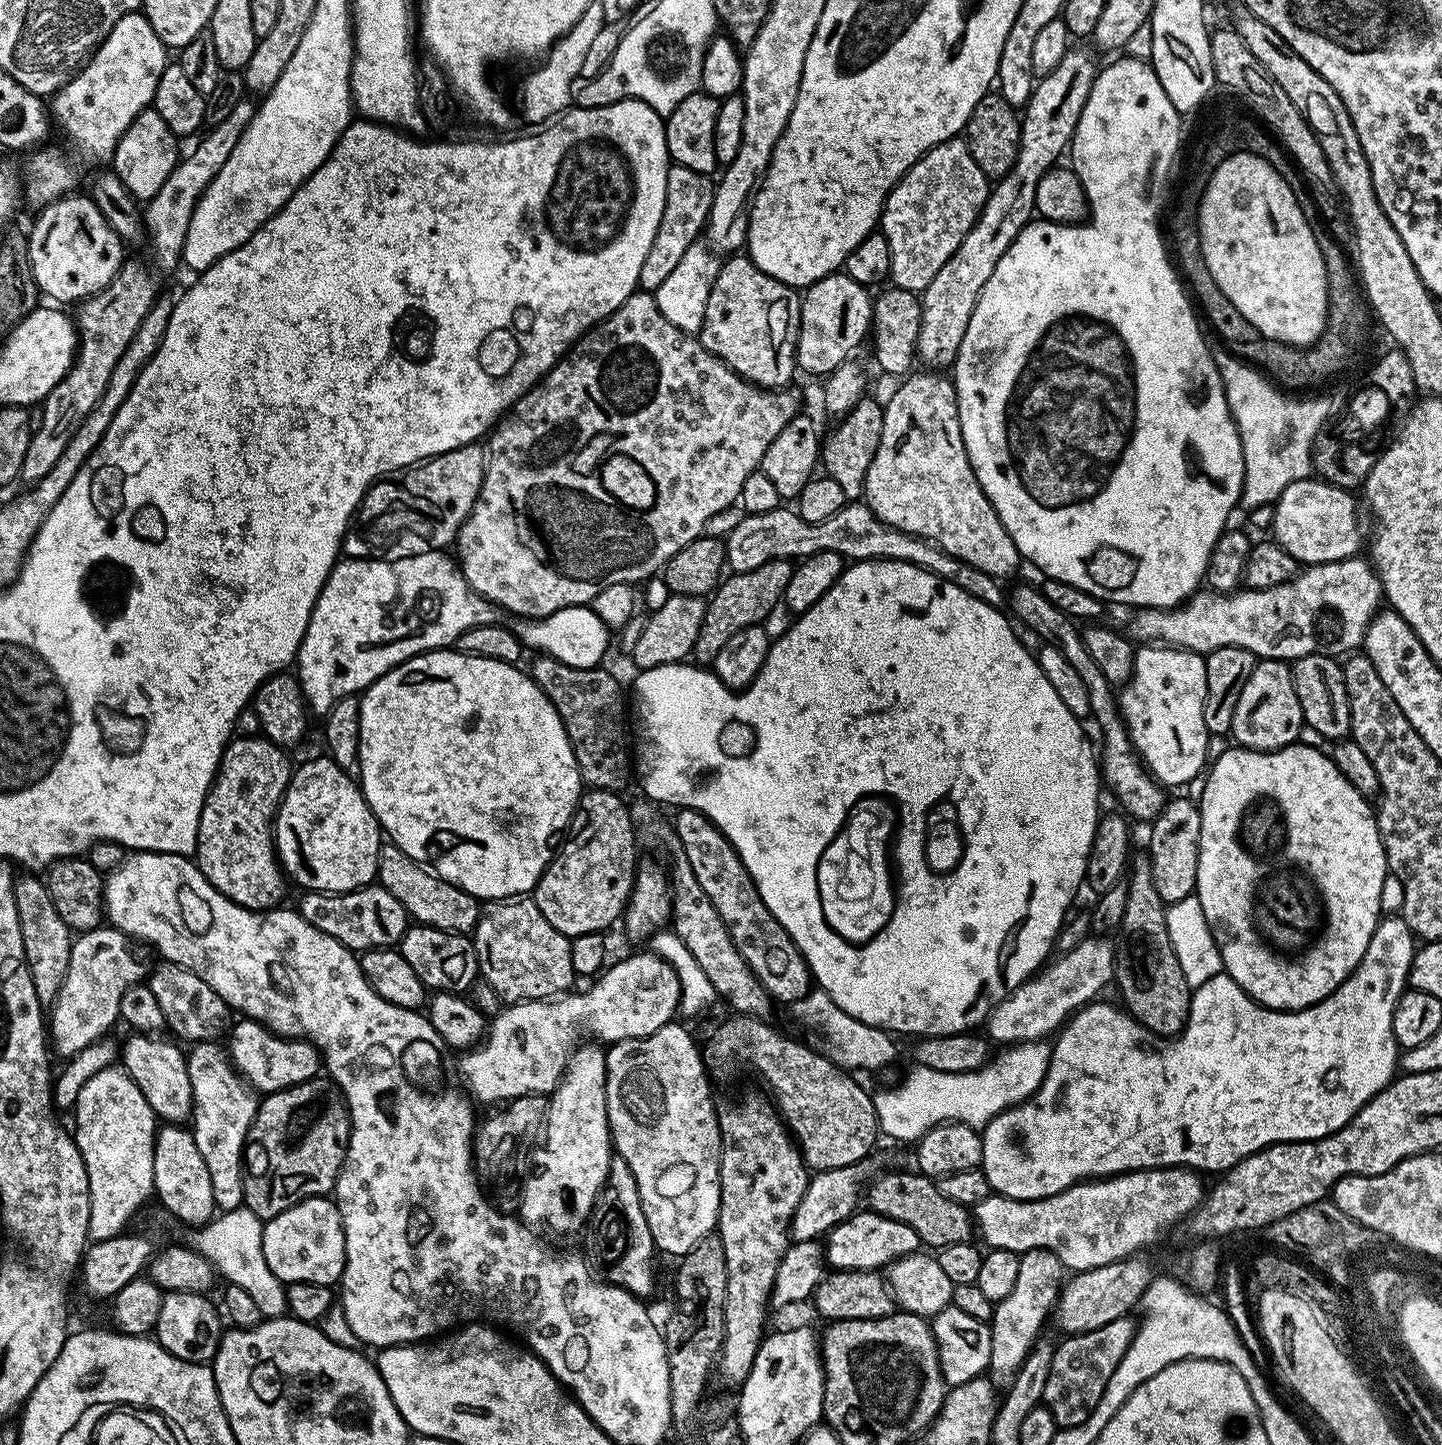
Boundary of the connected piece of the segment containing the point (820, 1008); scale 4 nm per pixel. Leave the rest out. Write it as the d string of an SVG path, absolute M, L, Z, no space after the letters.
M818 986L813 987L808 995L790 1005L792 1016L808 1028L821 1028L828 1044L832 1047L831 1059L848 1070L860 1068L884 1068L892 1060L892 1040L885 1029L875 1028L873 1024L863 1024L854 1019L842 1006L838 1006Z

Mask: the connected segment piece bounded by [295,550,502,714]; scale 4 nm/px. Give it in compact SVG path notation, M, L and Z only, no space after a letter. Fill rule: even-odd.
M447 551L427 552L426 554L414 554L413 556L406 555L401 560L341 559L332 568L328 581L324 583L324 588L320 591L320 597L316 599L316 605L312 611L312 617L308 623L304 640L301 642L300 650L296 654L295 663L300 664L300 672L298 671L300 689L304 691L307 707L313 713L316 711L320 712L320 714L327 714L343 696L363 693L364 689L370 687L378 677L384 676L392 668L397 668L402 661L409 660L411 656L418 656L421 652L447 649L449 646L455 645L457 638L466 630L470 630L474 626L497 623L501 619L500 616L502 616L502 612L497 605L491 604L486 597L479 596L468 585L464 573L458 567L457 561Z

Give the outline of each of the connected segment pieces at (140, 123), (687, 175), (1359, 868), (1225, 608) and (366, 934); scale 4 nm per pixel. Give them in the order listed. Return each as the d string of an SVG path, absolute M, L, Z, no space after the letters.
M149 106L142 114L138 114L138 118L134 118L134 122L130 122L130 126L126 126L126 134L122 134L112 155L111 171L115 172L122 186L130 190L137 202L152 200L158 194L158 190L162 190L166 178L170 178L177 166L176 144L178 137L172 133L170 126L166 126L162 114L158 114L155 108Z
M673 163L666 174L666 202L662 210L662 222L658 222L658 230L654 234L654 242L650 242L650 251L646 254L646 262L642 262L642 274L639 287L643 291L655 293L662 282L666 282L678 262L690 250L690 246L701 239L708 223L708 215L714 202L716 185L711 175L690 170L690 166Z
M1302 743L1288 744L1276 752L1255 752L1252 748L1232 746L1207 769L1208 781L1198 795L1202 830L1200 831L1200 853L1198 854L1198 878L1194 895L1202 902L1202 914L1212 928L1212 936L1220 948L1224 963L1223 971L1252 999L1266 1008L1295 1010L1309 1008L1326 998L1358 966L1370 946L1370 938L1382 919L1380 899L1384 896L1384 879L1389 879L1388 859L1384 843L1376 825L1373 805L1344 777L1342 770L1333 762L1327 751L1311 748Z
M1349 558L1338 562L1326 562L1325 564L1310 564L1303 570L1297 571L1296 576L1290 582L1282 582L1282 586L1270 586L1266 590L1254 590L1244 588L1235 592L1214 592L1211 590L1197 590L1184 601L1183 604L1176 605L1175 608L1142 608L1133 611L1132 617L1128 620L1126 635L1129 640L1140 646L1171 646L1174 648L1187 648L1189 652L1199 652L1207 654L1225 648L1226 646L1238 646L1253 652L1261 660L1283 660L1285 662L1295 662L1304 656L1309 656L1315 652L1327 654L1333 658L1339 657L1339 652L1347 653L1349 650L1356 650L1363 645L1364 635L1370 626L1370 622L1375 618L1377 612L1381 611L1382 601L1384 600L1384 587L1380 585L1380 577L1376 575L1376 569L1372 567L1367 559Z
M379 886L355 888L352 892L309 892L303 893L298 911L310 926L318 926L322 934L338 938L342 946L351 948L357 954L363 954L372 948L390 948L399 945L404 931L410 926L408 912L386 889Z

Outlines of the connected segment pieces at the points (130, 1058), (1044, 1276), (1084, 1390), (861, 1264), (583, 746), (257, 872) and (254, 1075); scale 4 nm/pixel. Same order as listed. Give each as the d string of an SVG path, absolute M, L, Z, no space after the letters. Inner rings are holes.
M132 1034L132 1037L122 1044L122 1067L138 1086L138 1090L142 1090L142 1098L150 1102L161 1121L184 1122L192 1114L188 1057L182 1048L180 1052L179 1043L171 1039L159 1040L160 1038L156 1034Z
M1030 1250L1019 1253L1020 1265L1018 1278L1014 1281L1014 1290L1006 1298L995 1301L990 1327L990 1362L987 1375L997 1385L1007 1386L1018 1374L1022 1362L1031 1354L1038 1343L1040 1331L1044 1328L1044 1319L1049 1319L1060 1299L1060 1290L1066 1280L1064 1263L1050 1250Z
M1123 1316L1098 1330L1077 1336L1065 1335L1064 1341L1053 1347L1042 1404L1050 1410L1050 1414L1054 1414L1057 1429L1082 1426L1082 1422L1090 1418L1094 1406L1098 1406L1098 1398L1102 1398L1106 1390L1106 1382L1110 1382L1110 1374L1118 1370L1118 1362L1122 1362L1122 1354L1126 1354L1136 1326L1135 1319Z
M871 1210L857 1211L848 1219L837 1224L826 1236L827 1263L833 1269L841 1272L880 1270L895 1260L901 1260L903 1256L919 1253L921 1248L918 1234L914 1234L914 1230L910 1230L910 1226L906 1226L902 1222L894 1222L894 1218Z
M553 656L535 657L530 675L532 681L550 698L554 710L564 723L572 743L574 758L580 767L581 781L589 789L623 793L634 776L634 760L630 755L630 728L624 721L624 692L620 684L604 669L575 668L558 662Z
M263 735L258 736L242 736L229 740L224 753L220 759L220 771L217 772L212 789L209 790L208 796L204 799L202 806L202 814L198 822L198 838L196 839L195 862L200 868L205 878L226 898L230 898L235 904L241 904L244 908L255 908L257 910L267 910L277 907L281 903L280 900L284 896L284 884L286 885L286 877L284 869L280 867L279 860L276 859L276 841L274 839L274 821L276 811L280 809L280 800L284 796L284 792L288 788L288 784L292 781L292 773L294 764L288 761L289 753L285 749L280 748L273 740L265 740Z
M240 1018L233 1023L226 1040L228 1055L245 1084L260 1094L286 1090L295 1084L313 1080L322 1072L322 1053L309 1040L294 1040L269 1032L268 1027L257 1020Z

